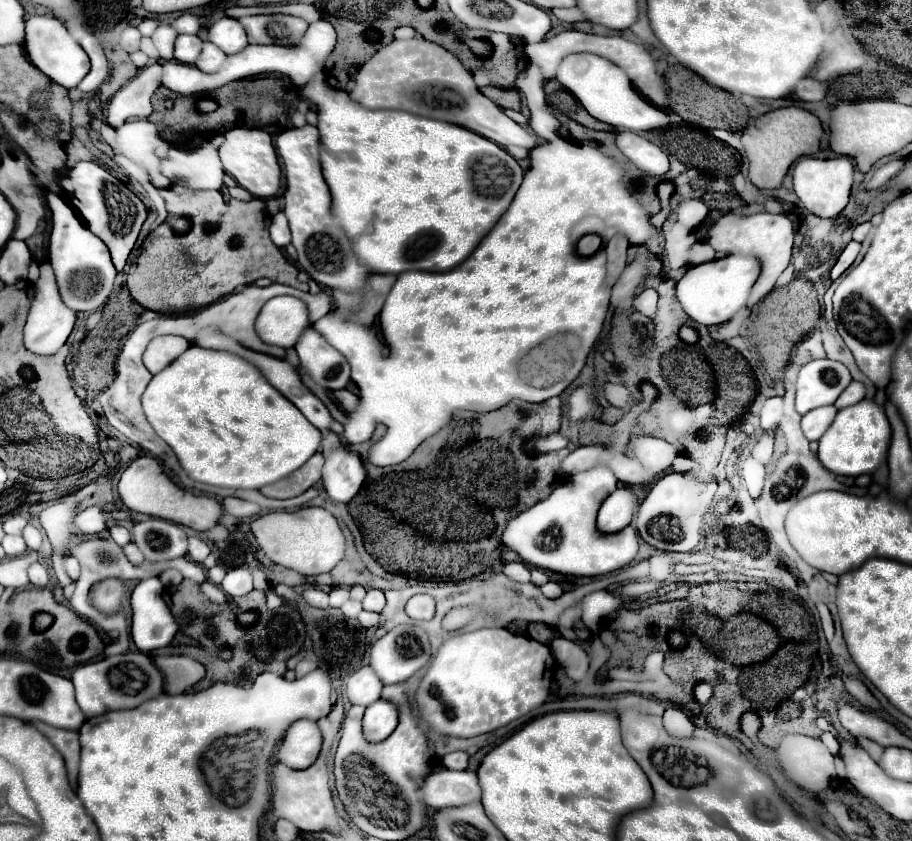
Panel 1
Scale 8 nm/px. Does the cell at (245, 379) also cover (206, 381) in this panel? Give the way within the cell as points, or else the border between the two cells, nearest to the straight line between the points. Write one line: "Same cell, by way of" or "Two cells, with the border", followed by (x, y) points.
Same cell, by way of (226, 382)

